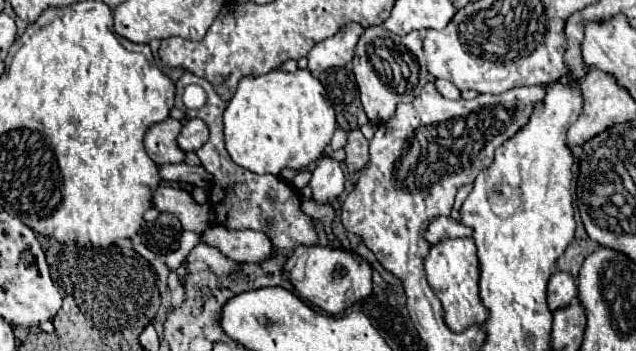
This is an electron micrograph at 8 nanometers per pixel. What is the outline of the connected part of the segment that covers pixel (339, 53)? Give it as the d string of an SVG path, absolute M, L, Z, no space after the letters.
M347 24L337 36L315 44L307 56L309 70L323 72L327 68L345 66L347 62L351 62L353 52L355 52L355 44L361 34L363 34L363 28L359 24Z

